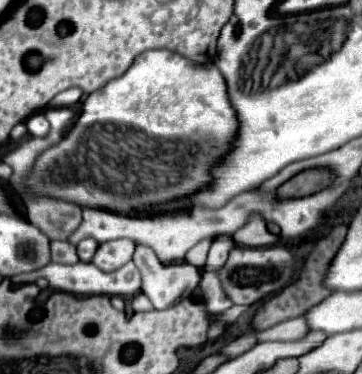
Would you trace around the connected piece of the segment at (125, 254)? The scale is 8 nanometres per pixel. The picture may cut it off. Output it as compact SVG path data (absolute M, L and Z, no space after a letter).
M122 238L122 240L110 240L98 246L94 254L94 264L104 272L114 272L122 268L126 262L132 260L134 254L134 242Z

